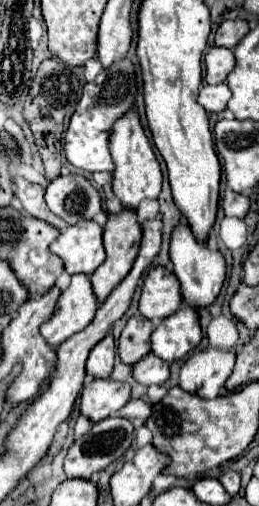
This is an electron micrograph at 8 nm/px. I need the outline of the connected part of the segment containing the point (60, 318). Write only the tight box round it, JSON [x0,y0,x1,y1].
[40,275,98,347]

